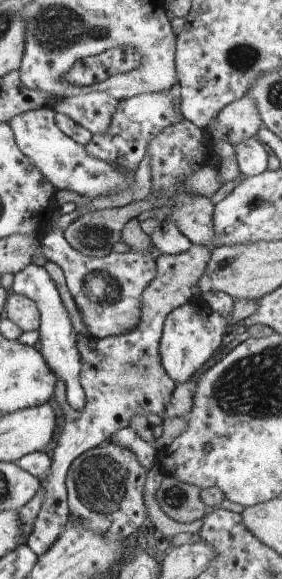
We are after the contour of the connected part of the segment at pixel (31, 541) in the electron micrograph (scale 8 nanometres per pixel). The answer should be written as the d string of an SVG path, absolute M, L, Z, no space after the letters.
M192 245L182 254L157 254L157 275L142 293L141 319L138 326L128 334L103 339L79 333L76 335L82 361L79 383L85 392L85 403L81 409L73 409L67 399L67 384L57 381L53 395L64 412L66 422L64 428L61 428L54 449L51 469L46 477L41 478L46 479L42 482L46 494L33 522L33 529L25 542L38 556L55 543L71 514L65 478L74 460L87 450L102 444L117 430L128 427L134 416L165 416L166 407L177 383L167 375L159 355L163 324L170 312L194 297L192 288L199 284L199 278L203 275L211 253L202 245Z

